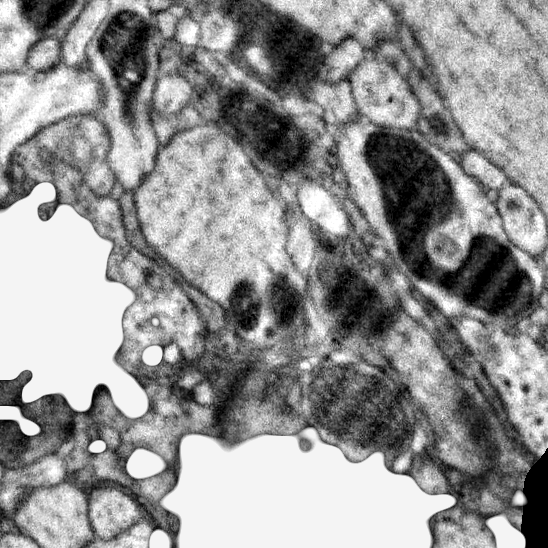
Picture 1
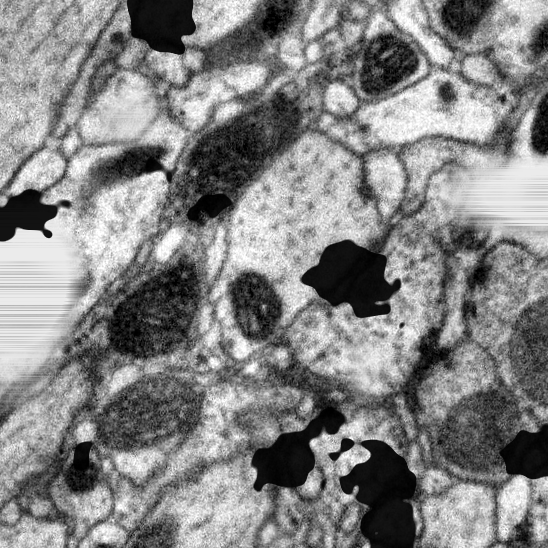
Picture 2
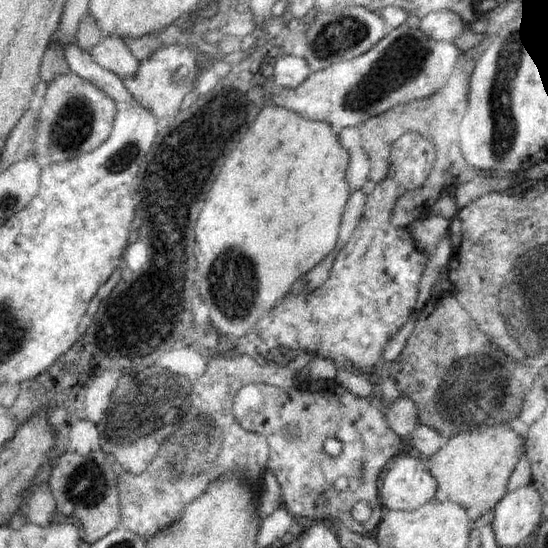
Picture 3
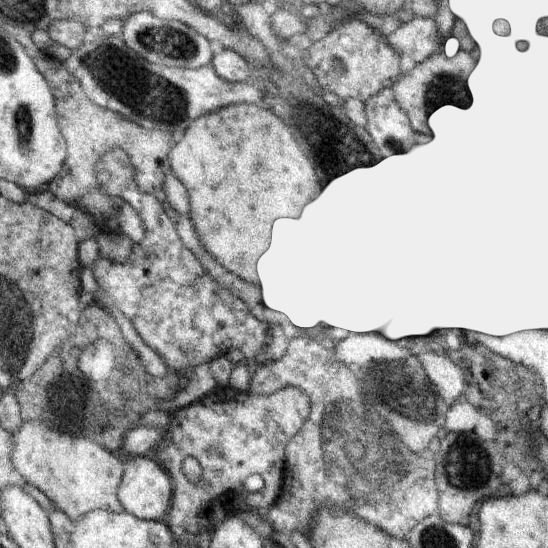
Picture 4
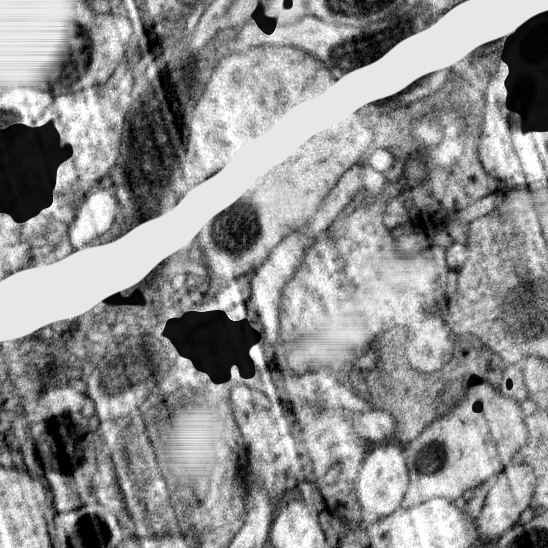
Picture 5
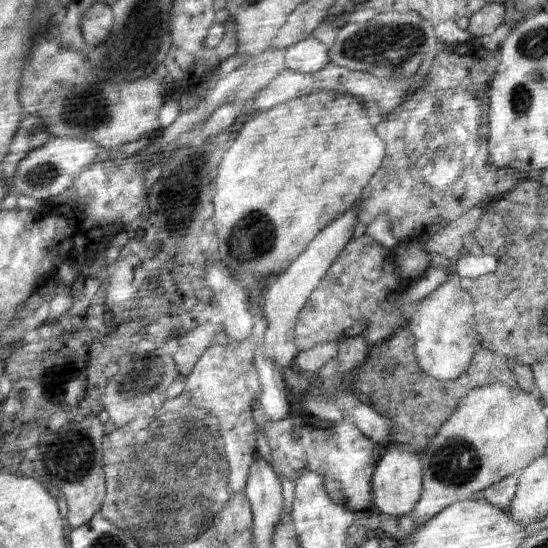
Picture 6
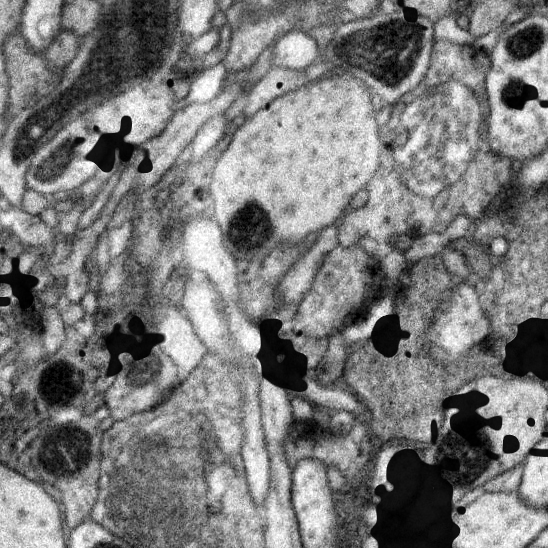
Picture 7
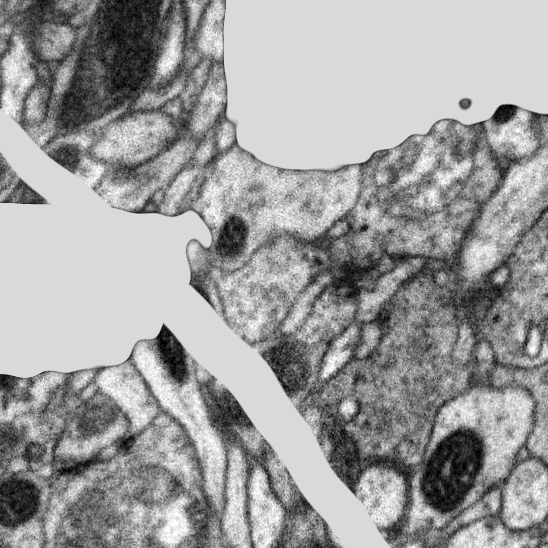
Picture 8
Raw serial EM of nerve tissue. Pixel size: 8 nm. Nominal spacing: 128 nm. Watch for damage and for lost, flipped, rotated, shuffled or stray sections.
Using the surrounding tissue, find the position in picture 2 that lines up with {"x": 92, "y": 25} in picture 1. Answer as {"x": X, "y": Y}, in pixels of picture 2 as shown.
{"x": 425, "y": 44}

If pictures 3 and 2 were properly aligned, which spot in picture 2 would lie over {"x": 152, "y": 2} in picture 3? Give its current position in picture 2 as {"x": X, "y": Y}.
{"x": 207, "y": 4}

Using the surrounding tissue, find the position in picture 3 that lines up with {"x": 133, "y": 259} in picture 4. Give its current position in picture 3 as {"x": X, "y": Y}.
{"x": 397, "y": 250}

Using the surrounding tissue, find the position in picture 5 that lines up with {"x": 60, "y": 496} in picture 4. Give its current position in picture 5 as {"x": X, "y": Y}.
{"x": 467, "y": 488}

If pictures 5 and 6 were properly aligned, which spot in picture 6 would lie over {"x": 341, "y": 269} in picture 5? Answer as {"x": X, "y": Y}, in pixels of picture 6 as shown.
{"x": 356, "y": 284}

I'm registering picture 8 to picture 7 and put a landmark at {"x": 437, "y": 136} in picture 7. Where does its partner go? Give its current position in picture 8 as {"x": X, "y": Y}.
{"x": 430, "y": 161}

